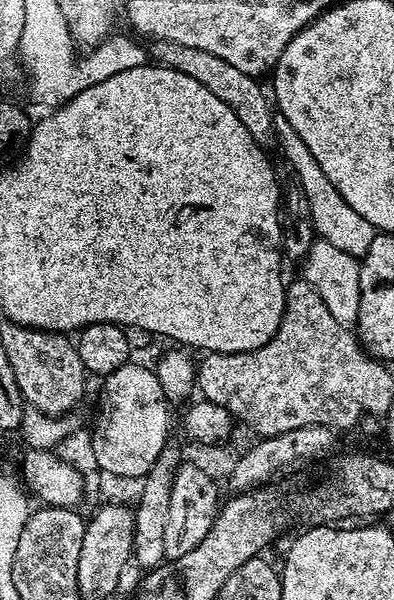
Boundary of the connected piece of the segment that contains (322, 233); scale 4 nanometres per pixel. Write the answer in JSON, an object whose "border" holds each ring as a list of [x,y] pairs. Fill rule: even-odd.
{"border":[[[286,122],[276,123],[275,134],[279,147],[281,146],[287,154],[287,160],[291,163],[292,170],[295,171],[292,172],[294,179],[299,180],[301,190],[308,199],[309,214],[316,237],[337,246],[337,250],[345,250],[345,254],[353,254],[357,258],[362,258],[377,235],[377,229],[369,222],[365,222],[365,218],[361,218],[361,214],[357,214],[357,210],[353,210],[353,206],[349,206],[349,202],[345,202],[345,198],[341,198],[337,186],[333,186],[333,182],[329,182],[329,178],[325,178],[325,170],[321,170],[321,166],[317,166],[317,158],[313,158],[313,154],[309,154],[309,146],[305,146],[305,142],[301,142],[301,138],[297,135],[297,130],[293,130],[293,126],[289,126]]]}

